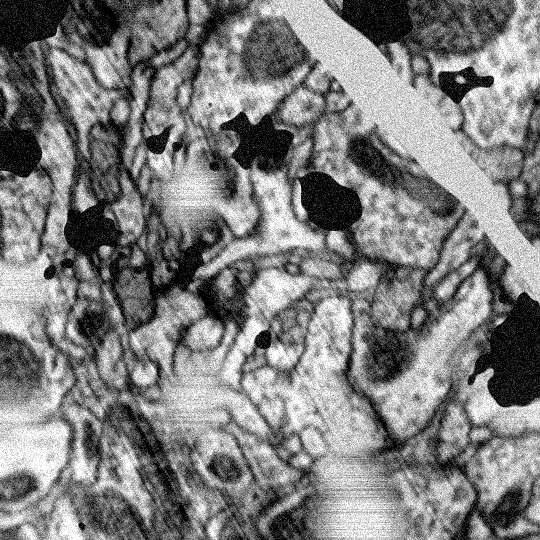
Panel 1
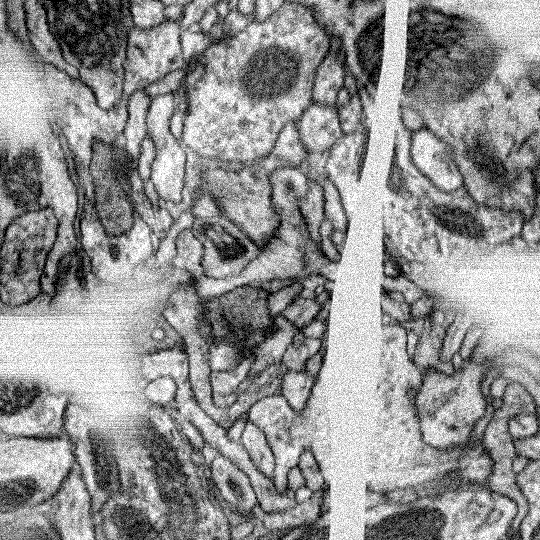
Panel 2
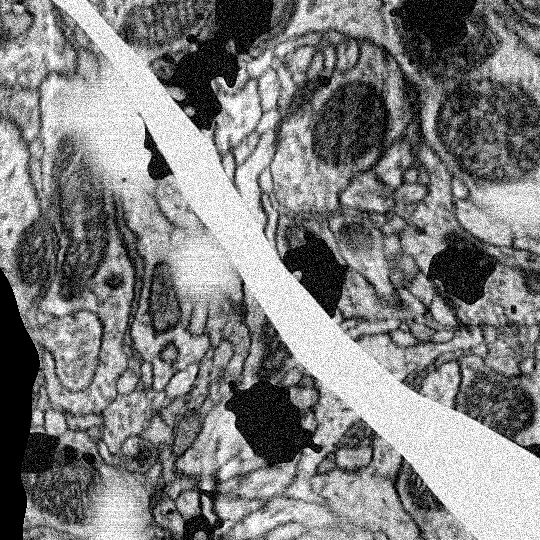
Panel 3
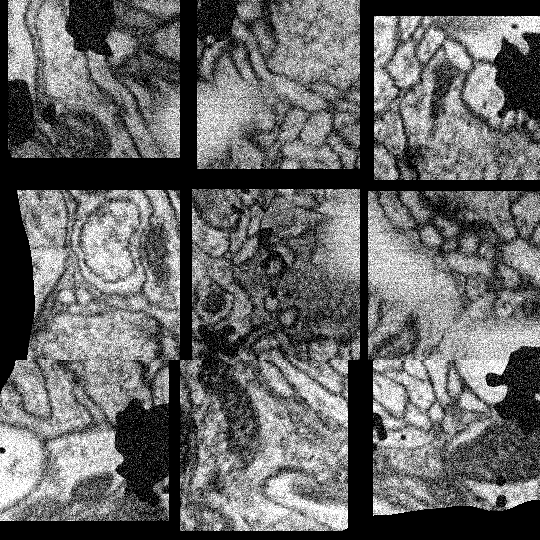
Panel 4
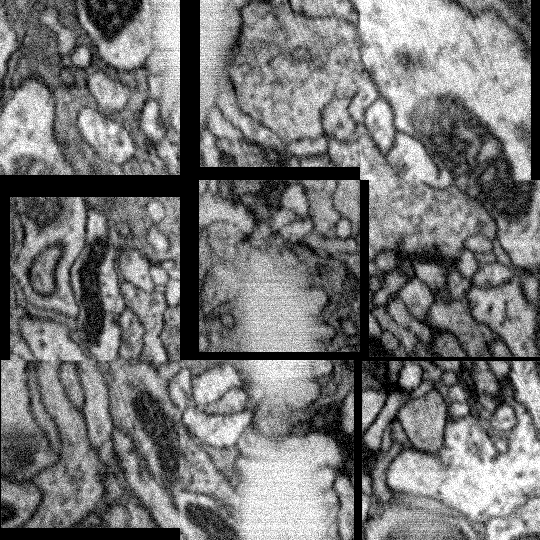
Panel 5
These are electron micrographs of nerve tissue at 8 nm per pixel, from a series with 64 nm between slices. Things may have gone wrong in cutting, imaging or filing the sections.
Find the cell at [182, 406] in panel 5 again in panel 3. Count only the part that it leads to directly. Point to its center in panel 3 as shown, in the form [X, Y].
[188, 504]

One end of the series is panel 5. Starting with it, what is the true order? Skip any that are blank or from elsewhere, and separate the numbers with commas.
5, 4, 2, 1, 3

